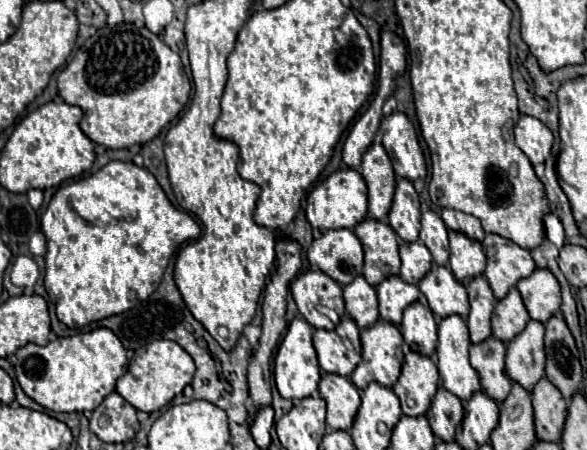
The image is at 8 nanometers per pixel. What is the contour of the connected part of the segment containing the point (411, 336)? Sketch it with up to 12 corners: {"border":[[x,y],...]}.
{"border":[[420,300],[406,308],[402,336],[434,358],[436,320]]}

